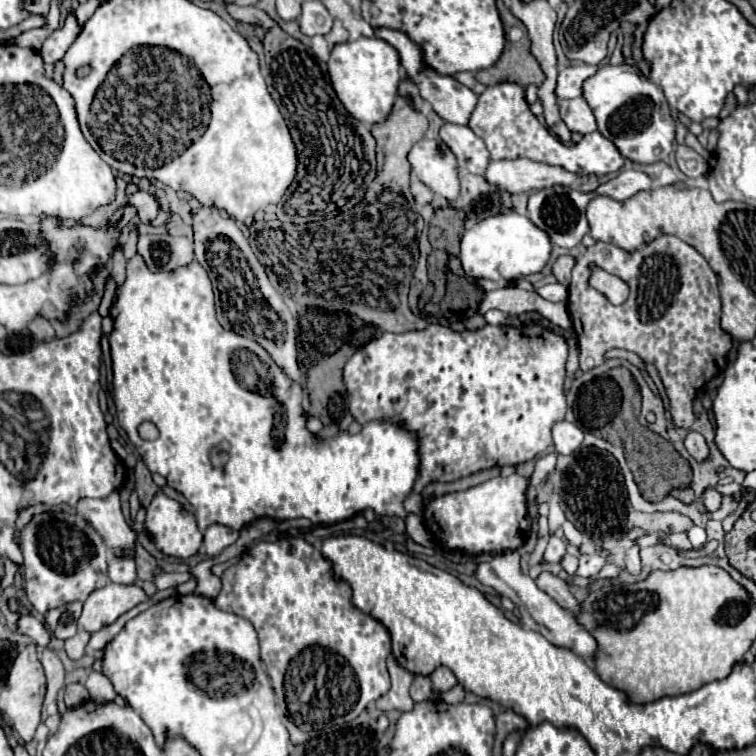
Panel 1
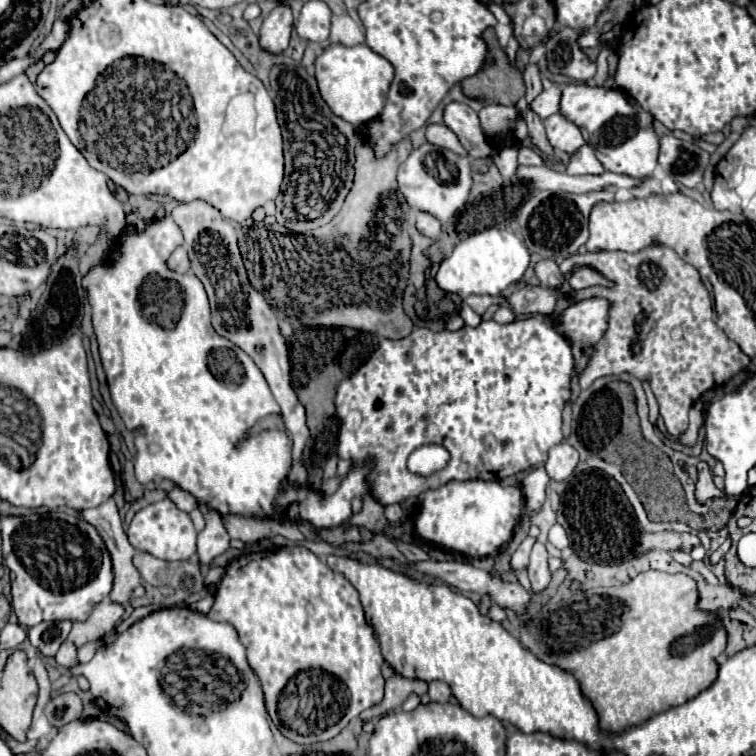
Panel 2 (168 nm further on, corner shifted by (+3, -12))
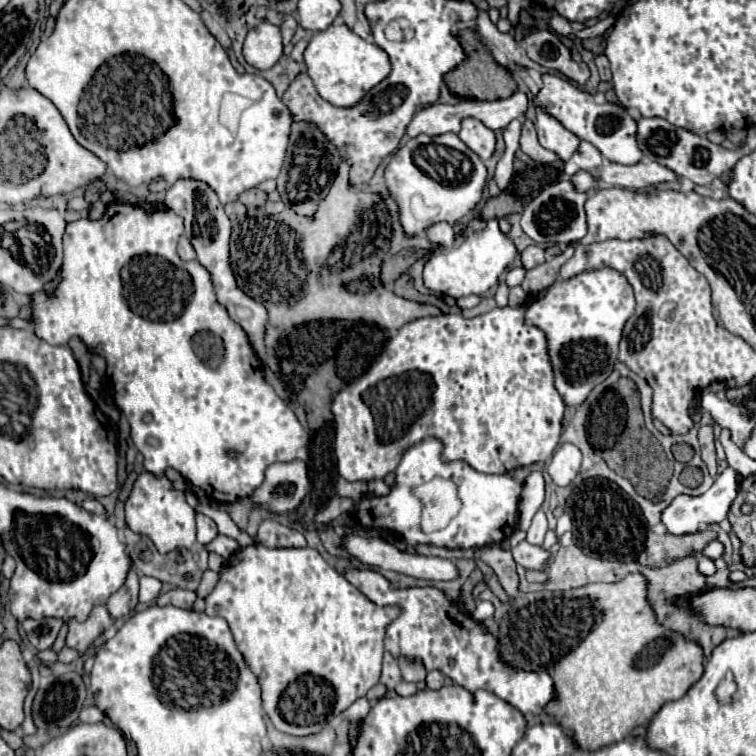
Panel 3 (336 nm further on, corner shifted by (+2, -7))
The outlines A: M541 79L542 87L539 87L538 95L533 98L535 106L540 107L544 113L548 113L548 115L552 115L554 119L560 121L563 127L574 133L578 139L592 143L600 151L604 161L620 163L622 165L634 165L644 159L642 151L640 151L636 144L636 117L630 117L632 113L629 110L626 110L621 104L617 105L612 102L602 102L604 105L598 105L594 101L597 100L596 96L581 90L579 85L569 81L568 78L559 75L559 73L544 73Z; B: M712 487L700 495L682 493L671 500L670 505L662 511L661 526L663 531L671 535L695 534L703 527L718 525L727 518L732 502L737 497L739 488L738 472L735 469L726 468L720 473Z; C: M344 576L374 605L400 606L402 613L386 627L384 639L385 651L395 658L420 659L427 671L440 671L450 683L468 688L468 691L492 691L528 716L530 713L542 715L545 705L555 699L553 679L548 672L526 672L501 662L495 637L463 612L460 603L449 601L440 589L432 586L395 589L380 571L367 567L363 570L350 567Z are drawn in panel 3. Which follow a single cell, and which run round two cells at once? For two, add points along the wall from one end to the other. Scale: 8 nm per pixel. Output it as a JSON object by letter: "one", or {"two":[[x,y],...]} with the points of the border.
{"A":"one","B":"one","C":"one"}

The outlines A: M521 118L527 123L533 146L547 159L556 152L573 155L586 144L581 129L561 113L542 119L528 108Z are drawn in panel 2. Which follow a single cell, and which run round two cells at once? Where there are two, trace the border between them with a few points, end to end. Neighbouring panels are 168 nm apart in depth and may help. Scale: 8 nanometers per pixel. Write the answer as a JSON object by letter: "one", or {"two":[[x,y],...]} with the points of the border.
{"A":{"two":[[544,119],[543,125],[546,138],[555,152]]}}

